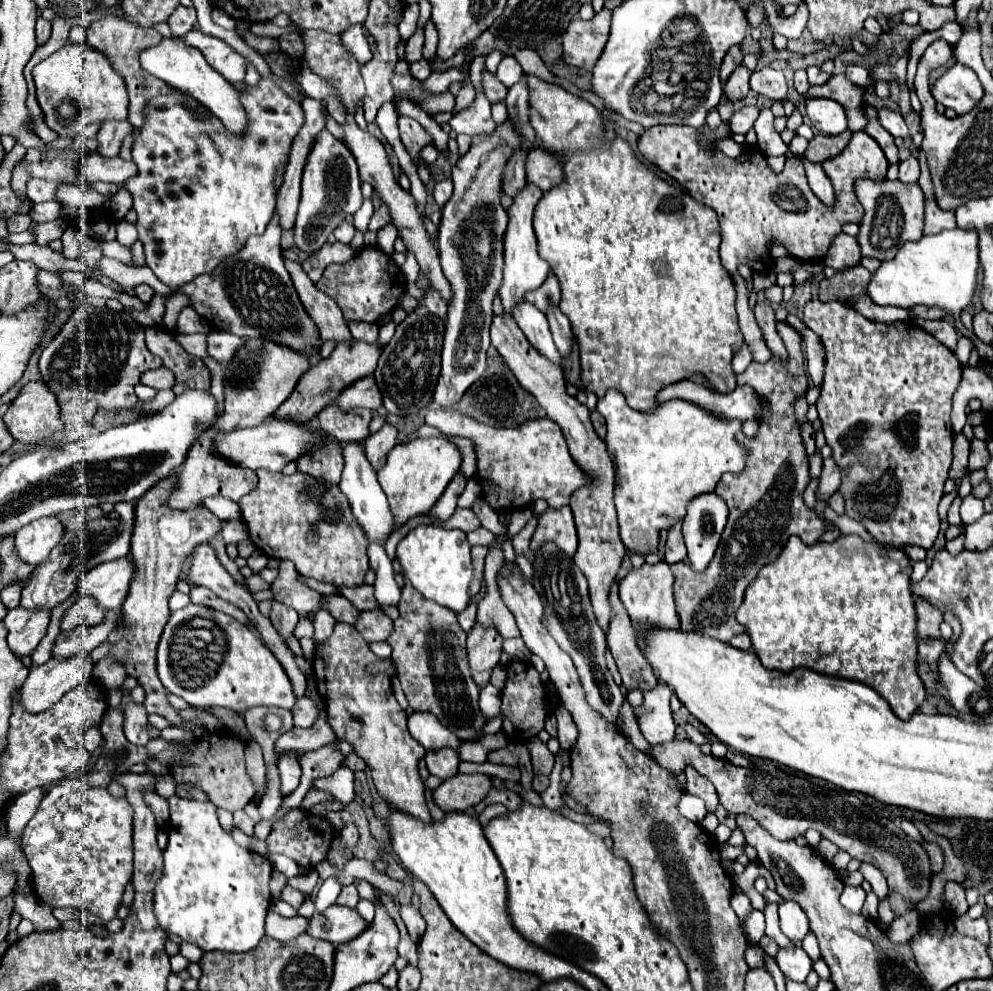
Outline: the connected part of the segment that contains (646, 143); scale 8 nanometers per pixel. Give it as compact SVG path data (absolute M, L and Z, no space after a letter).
M722 121L716 132L708 132L708 126L704 126L702 134L712 144L708 152L696 146L696 138L700 136L698 130L688 130L688 126L652 126L640 136L638 150L650 164L656 164L656 168L684 186L690 198L716 212L722 236L720 258L730 274L738 270L738 264L746 264L754 272L768 270L772 264L768 256L772 244L786 246L786 250L800 260L822 260L832 240L842 232L842 224L858 224L864 216L864 208L854 192L856 180L868 178L880 182L886 178L888 170L886 156L878 142L866 132L854 132L850 144L836 158L824 162L824 172L836 196L834 204L826 206L808 188L800 158L788 156L784 172L774 174L766 164L766 156L756 150L744 150L738 158L728 158L716 148L718 140L732 135L729 122Z

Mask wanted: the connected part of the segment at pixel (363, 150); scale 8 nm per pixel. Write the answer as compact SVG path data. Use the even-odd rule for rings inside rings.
M346 114L346 124L342 126L344 128L344 134L346 134L346 144L348 148L352 150L356 162L358 162L358 170L360 170L360 178L362 182L368 182L374 186L374 192L380 196L380 200L390 208L390 216L394 220L394 224L398 226L398 234L404 238L404 244L410 252L414 252L418 264L420 264L420 270L426 272L428 276L428 282L442 294L442 298L446 302L450 302L450 282L444 278L442 274L442 268L440 268L440 260L438 260L438 250L434 246L434 242L428 238L426 230L424 230L424 224L422 224L422 218L416 210L416 202L414 198L400 188L400 184L394 180L394 174L392 174L392 168L390 168L390 162L388 162L388 156L386 156L386 150L382 146L382 142L378 138L374 138L370 132L366 130L360 130L358 124L354 122L354 116L352 114Z

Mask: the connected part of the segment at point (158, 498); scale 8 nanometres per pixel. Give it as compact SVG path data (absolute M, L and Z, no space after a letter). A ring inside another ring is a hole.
M176 472L152 486L144 498L136 500L134 508L134 530L130 540L130 556L136 566L134 578L130 582L130 592L122 604L122 638L114 644L112 656L124 662L128 675L135 677L138 684L146 690L146 712L164 716L172 726L194 732L194 738L208 734L206 728L190 724L178 716L178 710L168 702L168 692L164 690L156 672L156 648L160 634L168 622L168 598L176 590L176 582L182 572L182 564L192 554L194 546L208 542L222 530L220 518L216 518L208 508L198 506L192 510L174 510L168 506L168 498L176 488ZM139 672L140 675L137 675Z

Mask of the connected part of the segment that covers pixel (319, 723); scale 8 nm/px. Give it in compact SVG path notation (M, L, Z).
M308 685L305 696L311 698L320 709L319 717L310 728L293 727L290 731L282 734L275 743L275 752L278 757L284 750L293 750L302 755L333 743L336 739L336 735L327 719L324 702L317 689Z

